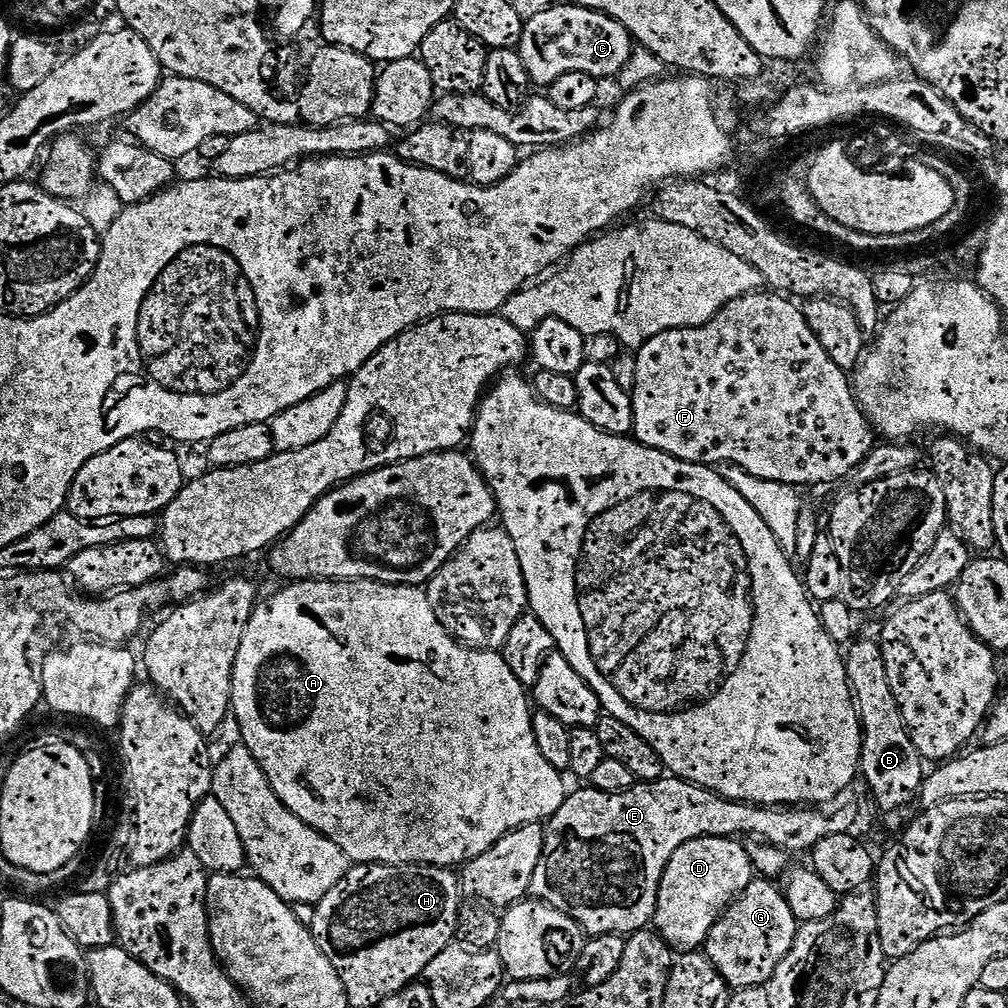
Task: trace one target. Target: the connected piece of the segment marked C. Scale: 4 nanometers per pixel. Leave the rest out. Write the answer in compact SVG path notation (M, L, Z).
M579 2L556 4L545 12L527 17L518 51L526 74L536 86L552 85L564 74L573 73L616 78L628 64L628 32L629 25L601 12L583 8Z

